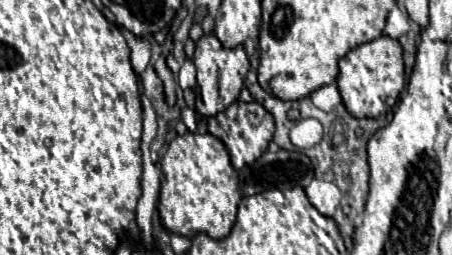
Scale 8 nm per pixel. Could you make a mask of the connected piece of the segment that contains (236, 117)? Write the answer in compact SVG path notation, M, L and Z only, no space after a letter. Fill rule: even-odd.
M241 100L231 104L225 112L221 112L213 118L207 118L207 126L209 126L209 134L213 134L215 138L219 138L225 144L231 164L237 170L243 168L245 164L251 164L253 160L257 160L263 154L263 150L267 150L267 146L273 138L273 130L275 130L273 116L269 116L269 112L265 112L265 108L261 108L261 104L257 104L257 102L245 104Z

